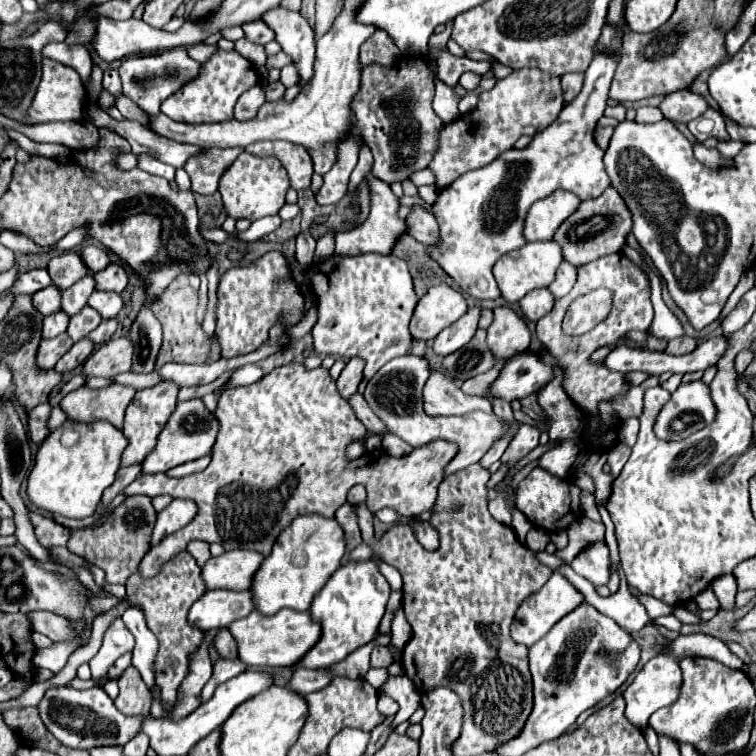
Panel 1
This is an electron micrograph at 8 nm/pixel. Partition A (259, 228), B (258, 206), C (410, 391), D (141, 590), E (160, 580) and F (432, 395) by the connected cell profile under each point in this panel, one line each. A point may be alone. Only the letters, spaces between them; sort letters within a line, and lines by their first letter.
A
B
C
D E
F

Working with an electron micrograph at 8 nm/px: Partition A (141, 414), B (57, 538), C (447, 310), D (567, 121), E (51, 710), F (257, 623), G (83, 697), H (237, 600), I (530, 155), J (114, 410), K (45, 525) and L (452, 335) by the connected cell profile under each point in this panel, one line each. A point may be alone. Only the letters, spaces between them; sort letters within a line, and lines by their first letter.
A
B K
C
D I
E G
F
H
J
L

